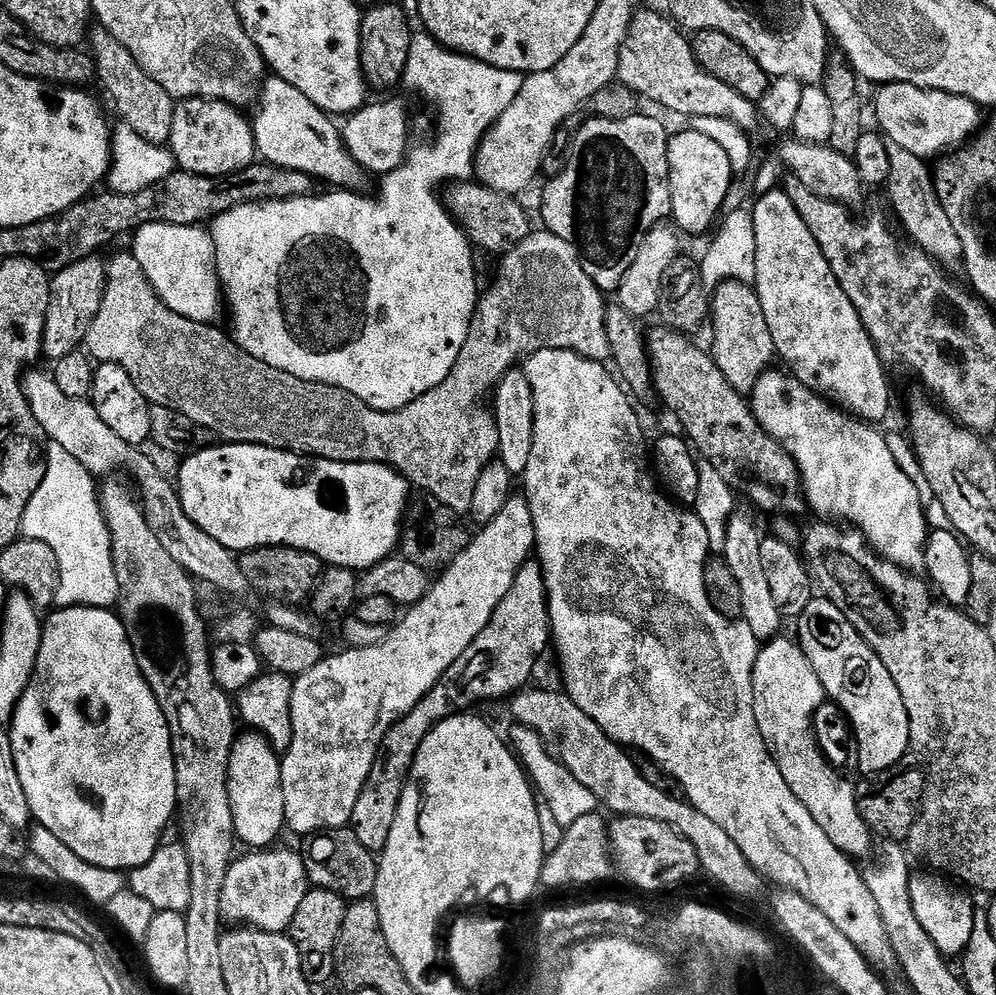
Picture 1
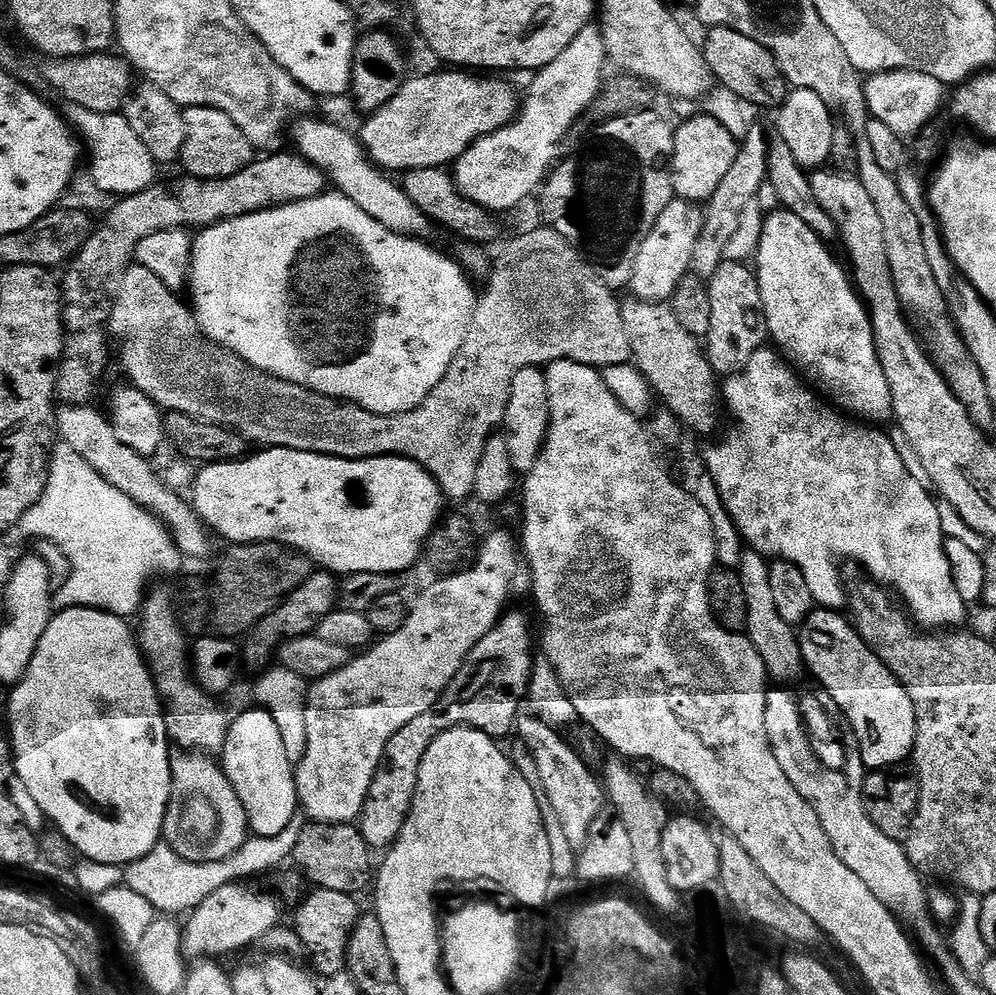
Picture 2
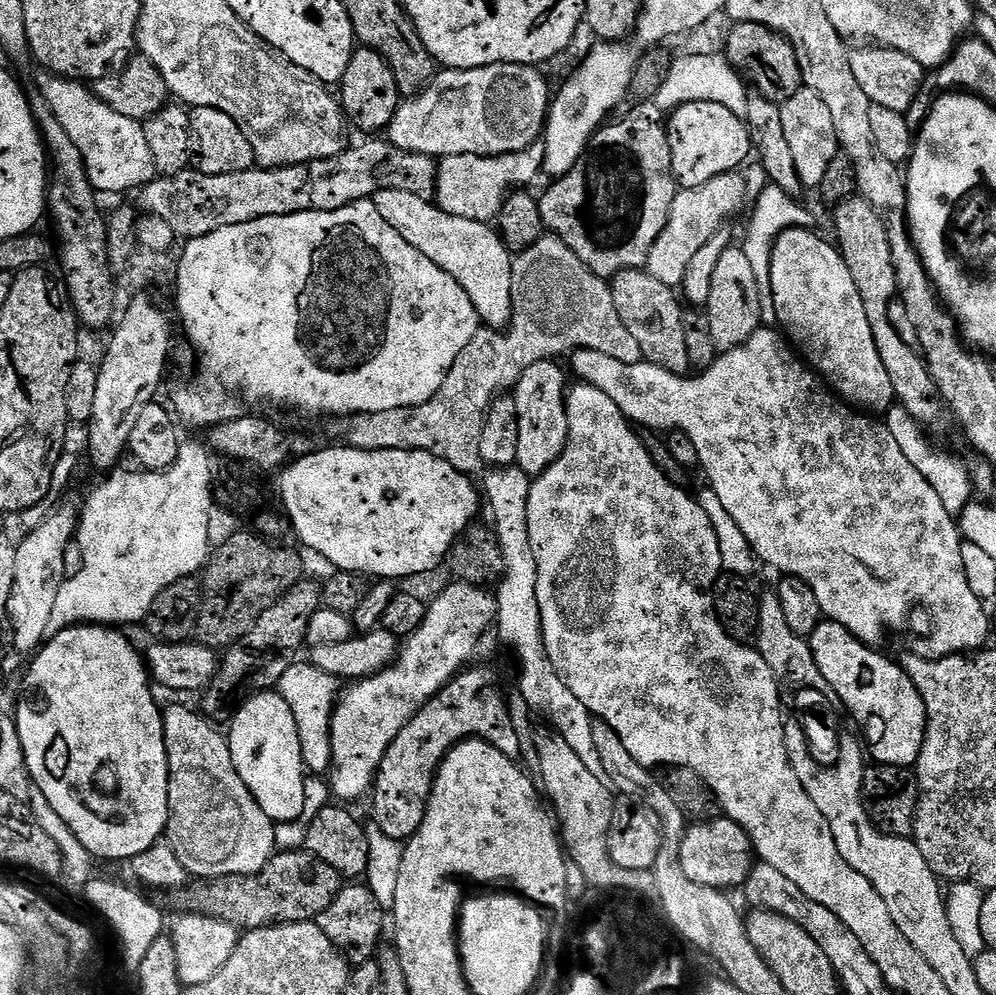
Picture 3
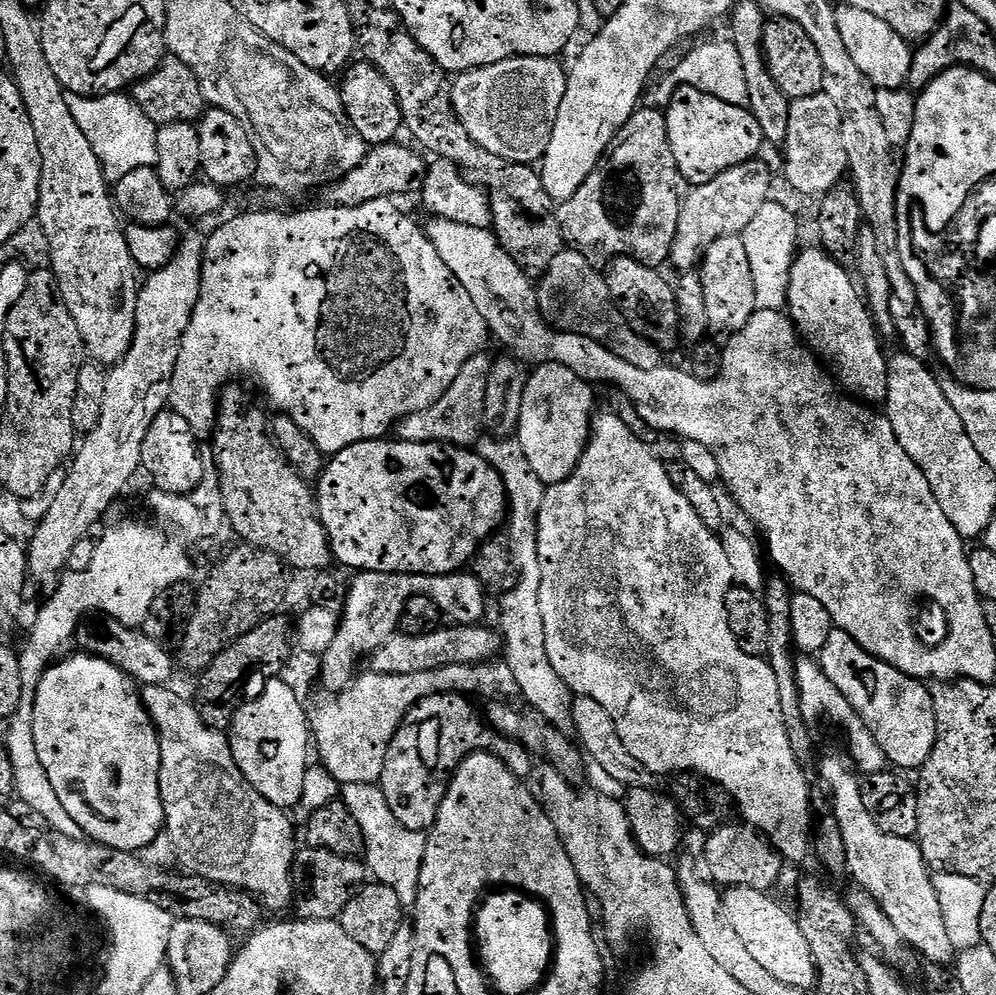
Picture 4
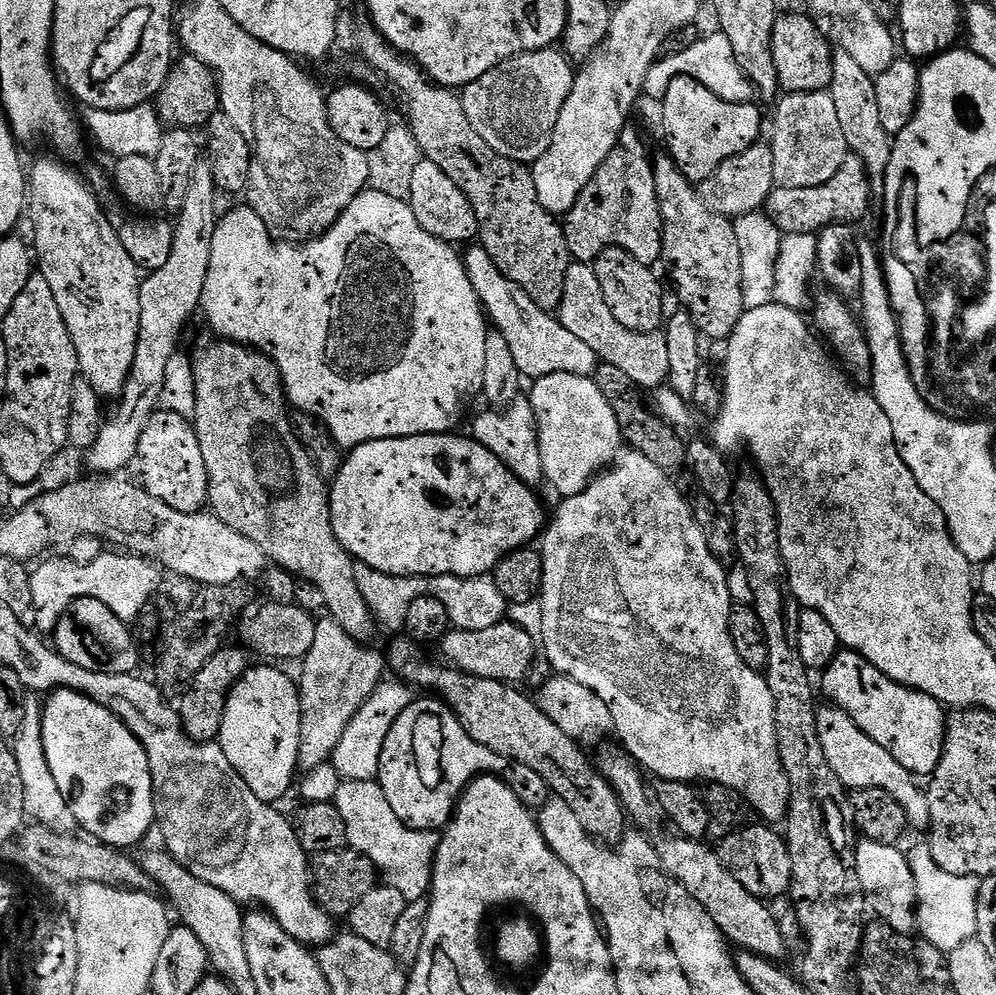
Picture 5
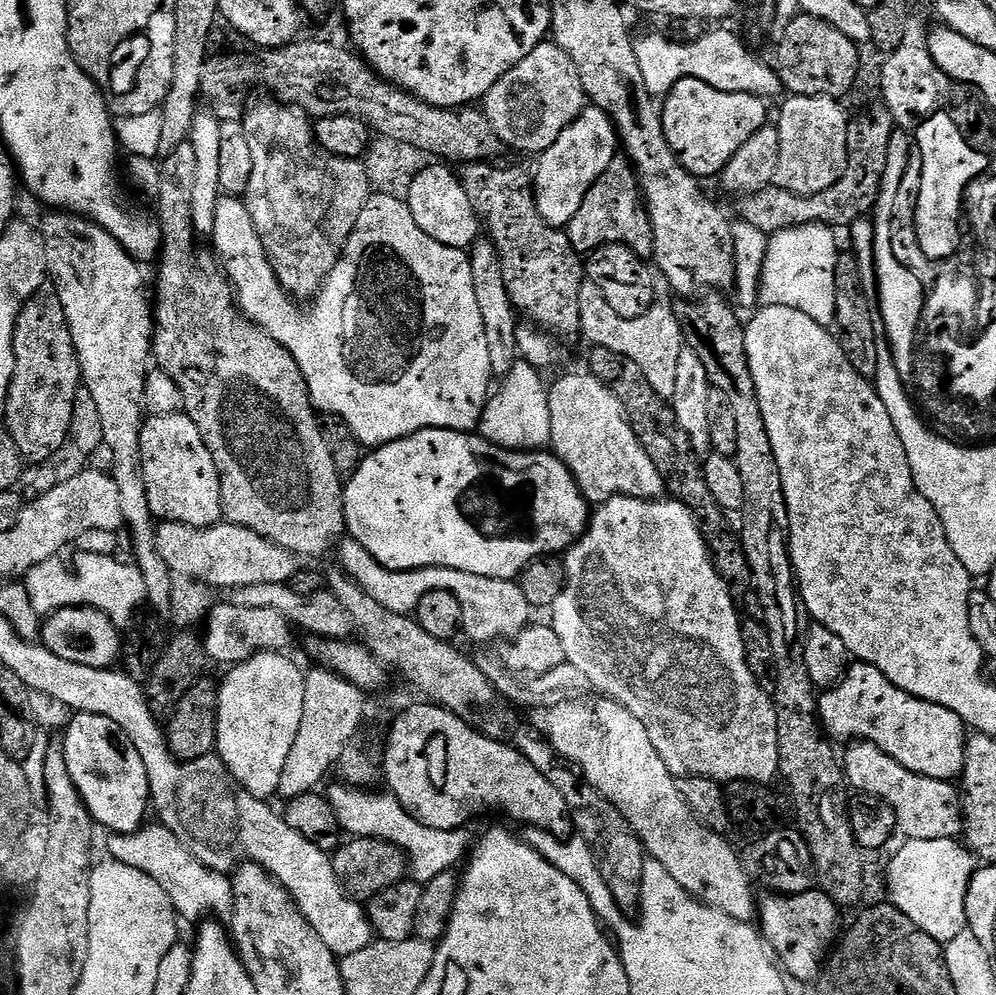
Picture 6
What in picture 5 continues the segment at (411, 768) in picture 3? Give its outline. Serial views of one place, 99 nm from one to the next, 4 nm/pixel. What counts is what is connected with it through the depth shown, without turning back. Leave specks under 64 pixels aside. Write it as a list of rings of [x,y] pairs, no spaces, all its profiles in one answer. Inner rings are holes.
[[[428,698],[432,700],[413,699],[412,705],[394,722],[390,734],[386,738],[386,746],[382,746],[382,758],[380,759],[380,774],[378,783],[382,788],[382,793],[386,794],[386,799],[390,802],[390,807],[397,814],[402,822],[408,824],[418,831],[435,832],[443,829],[452,818],[452,813],[456,811],[456,805],[460,803],[460,795],[465,788],[476,779],[477,776],[485,774],[504,774],[509,786],[518,794],[520,801],[529,810],[539,810],[544,807],[544,803],[550,799],[550,789],[548,783],[530,766],[525,764],[509,763],[505,757],[498,755],[494,750],[486,746],[478,746],[470,734],[462,726],[462,722],[454,715],[451,708],[439,698]]]

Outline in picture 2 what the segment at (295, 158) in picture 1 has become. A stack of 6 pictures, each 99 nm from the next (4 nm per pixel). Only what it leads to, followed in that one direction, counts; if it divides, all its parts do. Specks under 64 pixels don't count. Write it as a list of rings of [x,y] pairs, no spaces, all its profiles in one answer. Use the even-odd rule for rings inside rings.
[[[312,118],[301,119],[301,124],[296,129],[291,129],[292,140],[296,143],[295,151],[323,170],[325,177],[328,177],[331,183],[332,180],[336,183],[333,184],[335,191],[350,198],[354,206],[366,210],[366,214],[370,214],[374,222],[386,226],[386,230],[397,232],[400,236],[423,237],[423,232],[430,227],[428,217],[422,214],[422,210],[418,210],[418,206],[414,206],[412,199],[404,193],[403,187],[397,181],[396,184],[392,181],[395,179],[391,175],[385,174],[369,160],[359,139],[336,124],[308,119]]]

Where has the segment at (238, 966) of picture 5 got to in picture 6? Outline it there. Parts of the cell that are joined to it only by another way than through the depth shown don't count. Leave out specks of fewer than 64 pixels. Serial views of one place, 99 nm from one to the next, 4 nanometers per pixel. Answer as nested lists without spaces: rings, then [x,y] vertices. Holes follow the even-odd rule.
[[[161,824],[149,826],[141,827],[134,833],[109,835],[107,855],[123,865],[133,867],[141,875],[154,879],[166,892],[171,905],[183,921],[186,919],[197,923],[208,917],[229,917],[233,906],[231,879],[225,873],[210,871],[208,867],[202,866],[169,828]]]

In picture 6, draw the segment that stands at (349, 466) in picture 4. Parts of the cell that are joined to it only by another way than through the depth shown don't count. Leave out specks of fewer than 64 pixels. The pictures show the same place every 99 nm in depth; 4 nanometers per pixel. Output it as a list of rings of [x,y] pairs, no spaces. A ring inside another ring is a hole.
[[[427,428],[401,440],[392,440],[379,448],[371,449],[361,459],[355,472],[347,477],[344,484],[344,526],[347,535],[357,540],[369,554],[386,570],[391,572],[409,572],[415,568],[449,568],[462,570],[466,574],[478,574],[482,578],[515,581],[523,572],[524,567],[539,556],[554,556],[567,553],[568,549],[584,535],[588,529],[590,505],[580,495],[580,488],[572,471],[563,464],[551,450],[517,450],[514,448],[499,448],[491,444],[479,434],[472,432],[455,432],[449,428]]]

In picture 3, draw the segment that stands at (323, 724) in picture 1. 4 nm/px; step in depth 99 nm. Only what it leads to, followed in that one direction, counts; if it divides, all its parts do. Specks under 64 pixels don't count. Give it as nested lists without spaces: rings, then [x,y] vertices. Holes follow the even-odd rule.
[[[454,582],[444,589],[433,604],[427,605],[424,621],[418,630],[403,641],[398,655],[387,668],[364,680],[349,683],[341,691],[335,708],[332,709],[332,722],[328,725],[332,763],[326,780],[330,792],[337,801],[356,800],[359,796],[367,797],[374,784],[374,777],[386,750],[398,738],[398,734],[414,718],[414,714],[432,697],[446,687],[449,680],[457,675],[469,663],[476,652],[484,631],[493,627],[496,619],[496,598],[487,589],[477,585]]]

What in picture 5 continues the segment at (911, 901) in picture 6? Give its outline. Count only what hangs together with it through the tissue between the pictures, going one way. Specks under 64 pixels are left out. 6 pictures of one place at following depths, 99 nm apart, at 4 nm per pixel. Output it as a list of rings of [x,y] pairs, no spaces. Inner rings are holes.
[[[928,846],[909,851],[907,858],[916,887],[919,935],[945,954],[958,950],[962,942],[976,936],[980,880],[975,876],[948,874],[942,866],[938,866]]]

